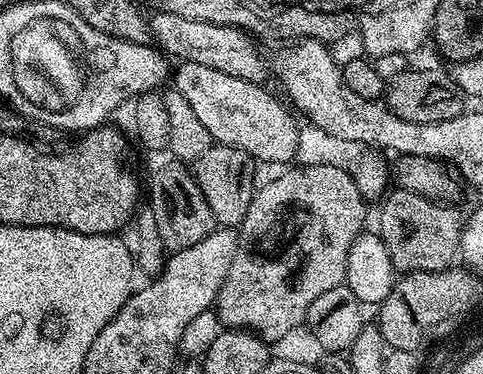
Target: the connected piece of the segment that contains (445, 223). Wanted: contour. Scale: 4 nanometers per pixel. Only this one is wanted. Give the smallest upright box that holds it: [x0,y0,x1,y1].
[377,188,463,275]

